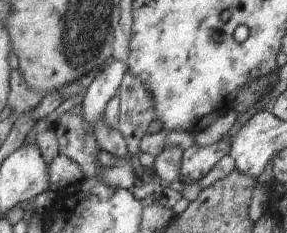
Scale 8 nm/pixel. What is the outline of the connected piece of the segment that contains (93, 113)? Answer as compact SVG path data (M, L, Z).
M111 58L87 88L81 102L81 115L87 121L87 125L92 127L91 133L94 133L93 128L97 121L104 117L107 104L117 95L125 71L128 69L124 63Z

